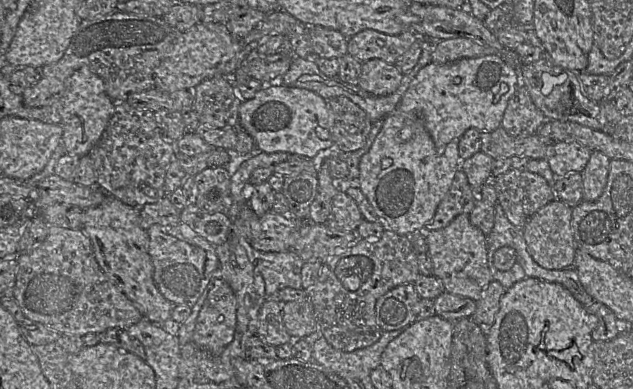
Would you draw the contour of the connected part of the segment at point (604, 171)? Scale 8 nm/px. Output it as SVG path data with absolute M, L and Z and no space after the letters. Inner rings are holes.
M591 148L589 161L582 173L585 189L584 200L597 200L603 194L608 177L610 157L598 148Z

